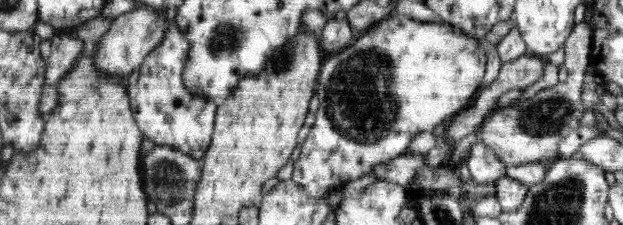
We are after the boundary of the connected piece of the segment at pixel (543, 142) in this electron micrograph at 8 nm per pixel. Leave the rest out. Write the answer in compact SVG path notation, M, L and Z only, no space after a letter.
M584 19L575 25L571 35L565 41L564 65L568 70L565 82L542 89L534 97L522 101L518 107L506 107L487 115L476 127L481 127L476 143L486 144L490 151L506 165L526 165L526 163L550 163L558 159L558 143L561 137L581 126L580 119L584 115L581 99L584 84L584 73L589 66L589 54L593 46L593 28L590 21Z

